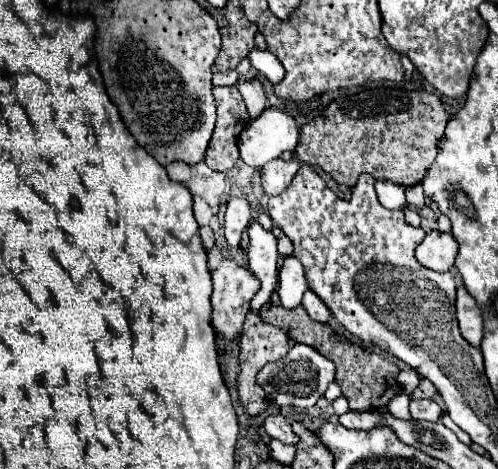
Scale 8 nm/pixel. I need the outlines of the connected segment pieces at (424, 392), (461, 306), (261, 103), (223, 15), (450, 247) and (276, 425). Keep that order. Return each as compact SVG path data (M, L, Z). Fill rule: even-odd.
M426 378L420 380L420 386L416 390L416 394L412 394L412 398L434 398L438 394L438 390L434 388L434 384Z
M458 288L456 316L458 316L462 336L472 346L480 346L480 340L482 340L482 312L480 312L476 300L468 294L466 288Z
M252 78L252 80L240 80L236 84L236 88L240 90L244 102L246 102L246 108L248 108L248 114L250 118L256 118L264 108L266 108L266 94L262 90L262 84L258 78Z
M240 6L212 8L212 16L218 20L218 28L222 34L222 48L214 62L212 72L224 72L226 68L234 68L242 58L250 54L254 48L254 36L258 26L246 18ZM218 12L218 16L214 16Z
M432 230L426 234L422 244L416 248L416 260L430 270L446 272L454 266L454 256L458 252L458 244L454 244L452 234L444 234Z
M282 414L268 416L264 420L264 432L270 438L276 438L276 440L280 440L284 444L298 444L298 436L294 436L294 430L292 430L290 422Z

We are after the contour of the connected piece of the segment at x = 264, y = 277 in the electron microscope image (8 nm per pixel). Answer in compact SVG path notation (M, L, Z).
M252 222L248 228L250 234L250 246L248 246L248 268L260 278L262 288L252 298L252 308L260 310L264 302L270 300L270 296L278 288L278 248L276 238L272 232L266 232L258 222Z

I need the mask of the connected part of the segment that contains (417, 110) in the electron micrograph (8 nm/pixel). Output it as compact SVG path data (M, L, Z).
M370 88L358 94L348 94L332 100L324 112L300 128L300 142L296 146L298 158L308 166L322 168L338 184L348 188L356 186L360 174L370 174L376 180L390 180L400 186L420 184L426 170L432 166L438 154L438 142L444 136L448 114L436 94L426 90L402 90L402 88Z

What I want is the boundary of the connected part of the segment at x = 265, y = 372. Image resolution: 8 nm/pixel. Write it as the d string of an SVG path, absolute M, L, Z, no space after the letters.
M298 342L290 348L288 356L284 356L278 362L266 364L258 372L258 384L266 390L266 394L276 404L292 406L298 410L314 406L332 380L334 380L334 364L328 358L324 358L322 354L318 354L314 348L298 344Z

